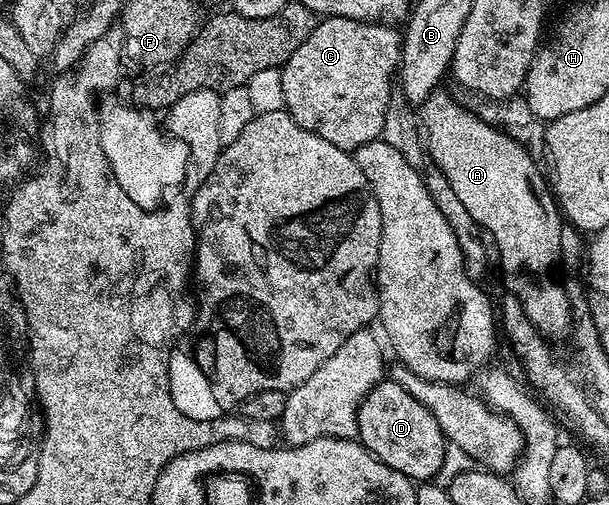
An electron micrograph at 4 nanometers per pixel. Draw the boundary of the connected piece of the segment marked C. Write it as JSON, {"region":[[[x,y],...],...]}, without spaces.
{"region":[[[324,17],[317,22],[309,38],[281,67],[281,88],[285,92],[287,113],[301,128],[348,152],[361,148],[361,144],[376,141],[382,135],[385,112],[391,103],[393,75],[399,68],[400,49],[401,34],[394,25]]]}

